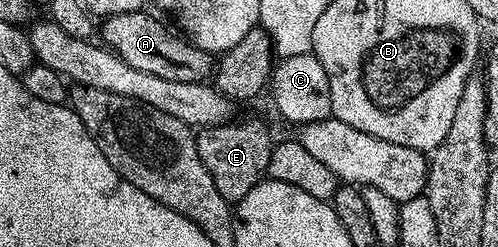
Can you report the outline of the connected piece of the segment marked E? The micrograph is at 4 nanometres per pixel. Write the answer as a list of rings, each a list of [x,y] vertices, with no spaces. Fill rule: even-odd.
[[[249,118],[246,122],[230,120],[222,126],[206,126],[196,131],[197,151],[211,172],[211,180],[215,180],[215,188],[219,188],[219,196],[223,196],[231,204],[236,204],[255,188],[255,184],[265,181],[269,173],[269,161],[275,145],[275,138],[257,118]]]

